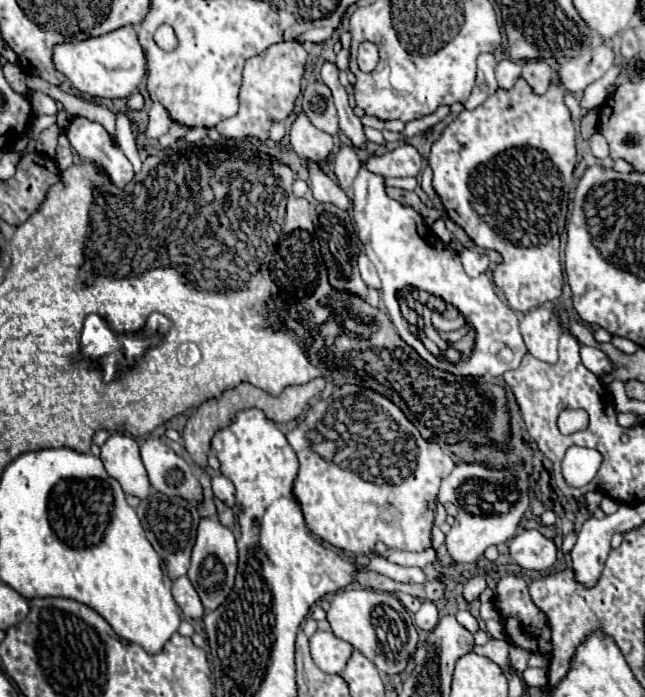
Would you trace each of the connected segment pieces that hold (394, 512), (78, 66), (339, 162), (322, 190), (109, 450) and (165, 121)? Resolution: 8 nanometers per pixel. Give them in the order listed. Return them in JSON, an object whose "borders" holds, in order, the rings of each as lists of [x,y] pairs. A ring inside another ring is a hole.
{"borders":[[[[344,385],[328,399],[316,401],[308,409],[306,419],[300,421],[286,437],[300,463],[300,471],[294,481],[294,495],[304,511],[306,525],[314,535],[352,555],[374,553],[374,545],[378,541],[386,543],[388,549],[398,551],[422,551],[430,547],[438,487],[442,477],[454,469],[454,461],[438,443],[424,441],[392,401],[384,399],[376,391]],[[350,439],[352,453],[336,453]]],[[[120,27],[100,37],[88,37],[78,43],[58,43],[52,53],[56,69],[80,91],[92,97],[128,97],[138,91],[146,75],[144,51],[138,43],[134,27]]],[[[342,147],[338,153],[336,153],[336,161],[334,161],[334,173],[338,177],[338,183],[344,191],[350,191],[352,189],[352,183],[358,175],[358,169],[360,169],[360,159],[354,151],[354,147]]],[[[304,161],[304,165],[310,171],[310,179],[312,179],[310,189],[312,189],[316,201],[320,201],[320,203],[332,203],[332,205],[336,205],[340,209],[350,209],[350,205],[352,205],[350,197],[328,175],[324,175],[322,169],[318,169],[316,163]]],[[[114,433],[102,445],[100,459],[110,477],[114,477],[124,493],[136,495],[140,499],[148,497],[150,479],[140,459],[140,449],[132,437]]],[[[152,103],[150,111],[148,111],[148,123],[146,123],[144,135],[150,139],[156,139],[156,137],[164,135],[170,129],[170,125],[172,125],[172,121],[170,121],[170,117],[166,117],[166,109],[162,109],[162,105],[158,105],[158,103]]]]}

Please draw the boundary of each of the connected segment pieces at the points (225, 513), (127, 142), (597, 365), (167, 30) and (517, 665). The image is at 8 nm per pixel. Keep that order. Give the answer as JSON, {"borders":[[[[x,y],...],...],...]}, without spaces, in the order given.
{"borders":[[[[214,499],[214,503],[216,503],[216,509],[218,509],[218,521],[222,523],[222,525],[226,525],[226,527],[232,527],[234,525],[234,513],[232,513],[232,509],[230,507],[226,507],[222,501],[218,501],[218,499]]],[[[124,113],[116,115],[116,143],[120,145],[120,149],[124,151],[124,155],[134,165],[134,171],[138,173],[142,169],[142,159],[138,155],[136,141],[134,141],[134,135],[130,131],[130,121],[128,121],[128,117]]],[[[582,345],[580,347],[580,355],[582,355],[582,363],[588,371],[592,371],[596,377],[604,379],[606,375],[610,375],[616,367],[614,363],[600,351],[600,349],[594,349],[594,347],[586,347]]],[[[160,25],[156,35],[154,35],[154,39],[156,39],[156,43],[160,47],[174,47],[176,45],[176,35],[174,35],[170,25]]],[[[510,645],[510,665],[512,665],[512,669],[514,669],[518,675],[522,675],[524,669],[528,667],[528,657],[530,657],[530,655],[532,655],[530,651],[526,651],[526,649],[522,649],[522,647],[516,647],[516,645]]]]}

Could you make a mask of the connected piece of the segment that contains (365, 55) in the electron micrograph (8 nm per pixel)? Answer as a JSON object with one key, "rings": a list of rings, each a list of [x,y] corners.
{"rings":[[[364,41],[360,45],[360,51],[358,51],[358,67],[360,67],[360,71],[364,71],[364,73],[374,71],[374,67],[378,65],[378,61],[380,61],[378,45],[370,43],[370,41]]]}

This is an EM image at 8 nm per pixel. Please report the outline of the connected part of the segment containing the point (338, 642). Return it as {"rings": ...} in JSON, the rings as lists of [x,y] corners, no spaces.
{"rings":[[[316,631],[310,637],[310,653],[314,663],[324,673],[342,673],[348,659],[352,657],[354,647],[342,639],[338,639],[332,631]]]}

